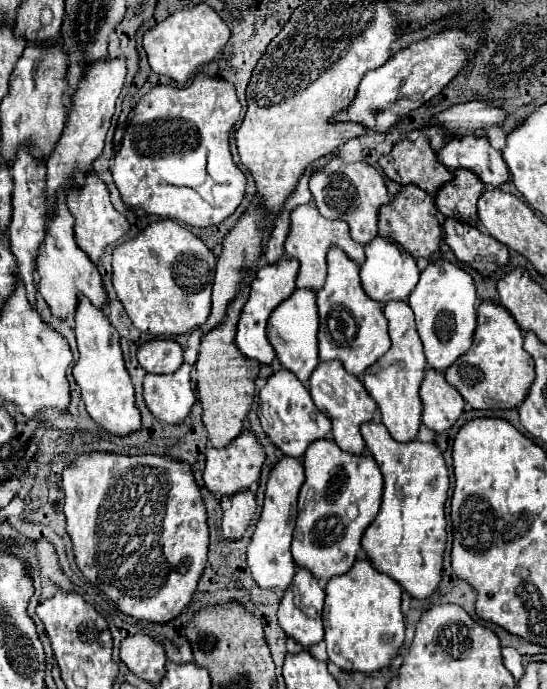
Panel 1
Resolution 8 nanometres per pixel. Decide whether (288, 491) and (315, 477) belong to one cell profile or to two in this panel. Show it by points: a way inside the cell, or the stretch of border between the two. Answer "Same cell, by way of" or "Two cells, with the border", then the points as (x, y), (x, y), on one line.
Two cells, with the border (297, 567), (292, 556), (291, 543), (293, 533), (295, 532), (297, 499), (305, 482), (305, 470), (301, 459)

